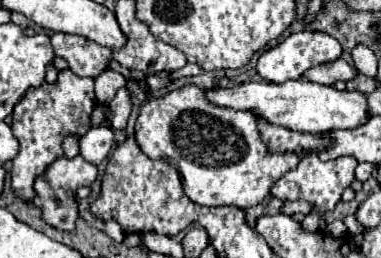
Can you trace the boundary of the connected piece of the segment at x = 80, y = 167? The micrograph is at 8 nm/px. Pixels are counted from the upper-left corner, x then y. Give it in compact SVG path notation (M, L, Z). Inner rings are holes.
M80 154L74 158L58 158L54 160L34 182L34 192L36 196L32 198L32 204L42 210L42 220L62 232L74 232L76 220L78 220L78 200L76 200L76 190L80 186L90 186L96 180L96 166L86 162Z

